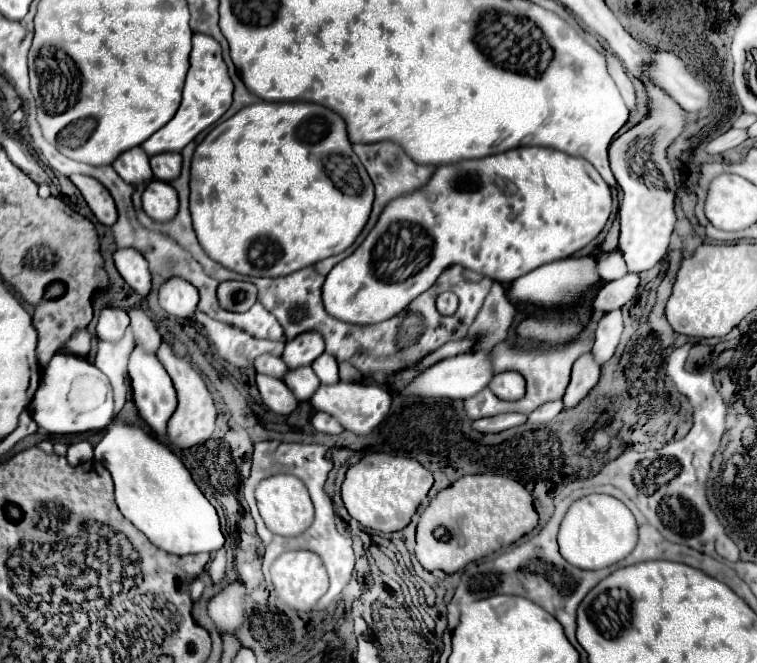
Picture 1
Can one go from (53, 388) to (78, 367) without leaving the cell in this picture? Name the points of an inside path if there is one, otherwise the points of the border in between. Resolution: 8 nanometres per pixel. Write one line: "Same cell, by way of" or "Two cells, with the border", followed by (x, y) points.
Same cell, by way of (62, 372)

